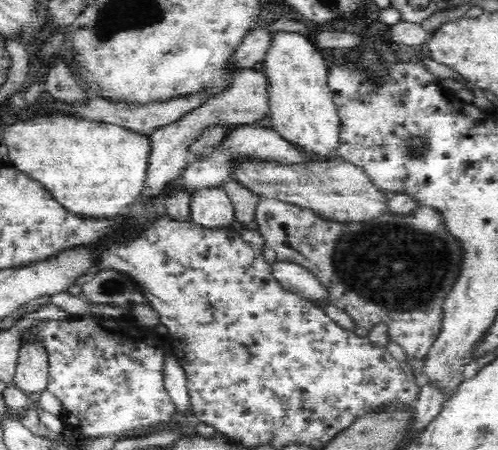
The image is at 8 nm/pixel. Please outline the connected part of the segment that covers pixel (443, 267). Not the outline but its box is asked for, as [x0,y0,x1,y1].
[254,197,458,359]

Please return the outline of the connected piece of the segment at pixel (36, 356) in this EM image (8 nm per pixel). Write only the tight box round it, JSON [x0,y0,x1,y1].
[15,325,49,396]

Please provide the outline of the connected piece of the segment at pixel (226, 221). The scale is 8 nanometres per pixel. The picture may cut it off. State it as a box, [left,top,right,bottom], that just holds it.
[187,187,234,228]

